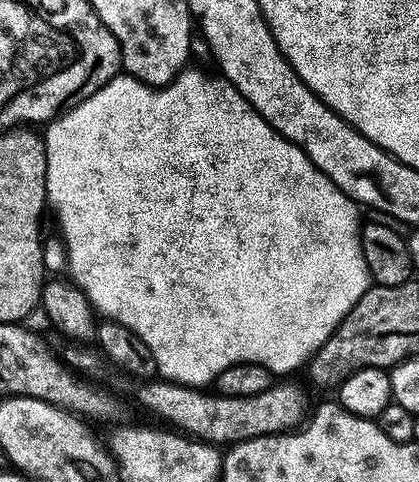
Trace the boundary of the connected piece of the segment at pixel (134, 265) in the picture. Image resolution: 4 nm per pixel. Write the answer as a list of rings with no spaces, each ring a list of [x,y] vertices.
[[[191,71],[178,75],[166,87],[149,87],[143,81],[136,79],[134,75],[119,73],[116,78],[107,81],[107,85],[95,89],[95,93],[91,93],[91,97],[87,97],[83,102],[62,111],[56,119],[48,124],[47,130],[53,135],[59,134],[60,131],[69,131],[61,139],[61,159],[50,158],[49,172],[45,175],[45,198],[51,204],[51,211],[57,214],[57,223],[61,226],[62,237],[65,238],[65,255],[69,258],[68,278],[88,297],[89,304],[93,306],[93,310],[98,316],[104,317],[110,323],[118,323],[131,329],[131,333],[135,333],[135,337],[139,337],[143,341],[143,345],[147,345],[147,349],[151,349],[151,357],[155,357],[155,365],[159,369],[164,368],[165,363],[178,363],[181,367],[189,366],[189,371],[193,375],[209,375],[209,379],[215,381],[219,377],[219,373],[223,373],[223,369],[231,369],[231,365],[263,363],[268,371],[273,372],[274,376],[285,377],[288,376],[285,375],[288,371],[296,369],[297,363],[304,364],[317,354],[317,350],[329,340],[331,333],[337,331],[337,326],[345,320],[347,313],[351,313],[354,305],[361,300],[363,293],[369,291],[371,280],[367,261],[363,261],[363,245],[361,244],[362,208],[353,202],[352,197],[341,192],[301,152],[300,147],[295,146],[290,139],[283,138],[281,133],[276,131],[220,74],[208,75],[205,71]]]

